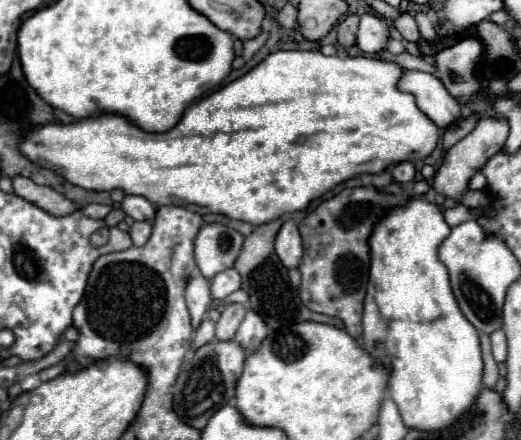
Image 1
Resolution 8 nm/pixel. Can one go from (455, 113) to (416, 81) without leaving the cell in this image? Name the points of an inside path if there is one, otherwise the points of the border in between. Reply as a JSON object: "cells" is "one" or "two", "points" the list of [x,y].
{"cells":"one","points":[[452,108]]}

